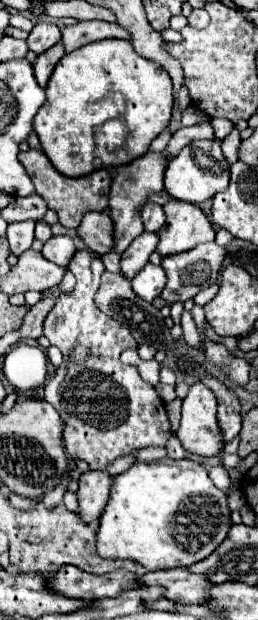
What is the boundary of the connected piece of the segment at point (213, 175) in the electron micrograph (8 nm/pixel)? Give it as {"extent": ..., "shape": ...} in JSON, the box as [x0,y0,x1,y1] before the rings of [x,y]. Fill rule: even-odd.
{"extent":[164,141,228,203],"shape":[[[192,141],[188,143],[166,167],[164,187],[174,199],[182,199],[188,203],[202,203],[212,199],[218,191],[226,191],[228,187],[228,161],[222,155],[220,143],[216,141]]]}

